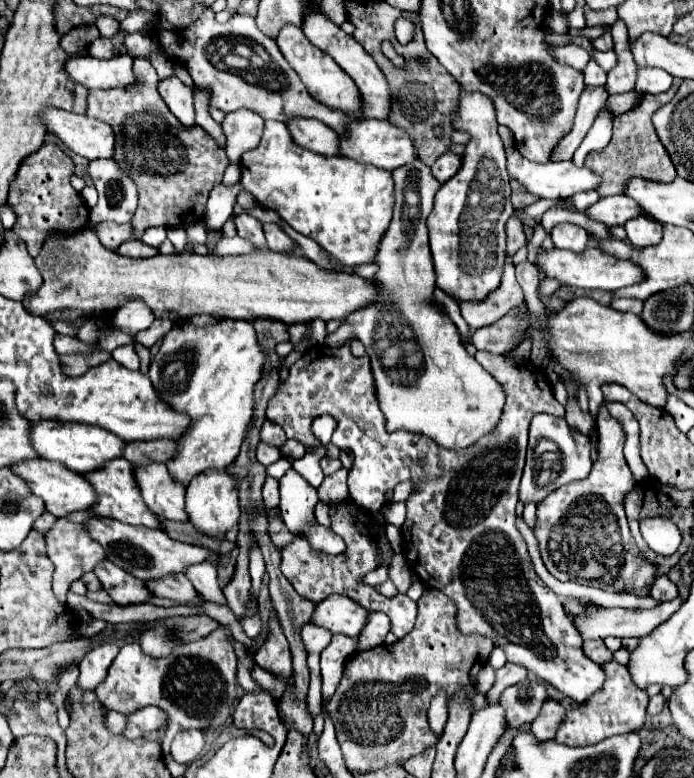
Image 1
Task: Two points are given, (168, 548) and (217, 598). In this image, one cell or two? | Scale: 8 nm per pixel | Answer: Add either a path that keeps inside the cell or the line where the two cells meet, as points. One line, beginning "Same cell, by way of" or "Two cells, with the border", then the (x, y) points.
Two cells, with the border (185, 573), (185, 570), (188, 568), (188, 565), (200, 564), (201, 562), (208, 561)

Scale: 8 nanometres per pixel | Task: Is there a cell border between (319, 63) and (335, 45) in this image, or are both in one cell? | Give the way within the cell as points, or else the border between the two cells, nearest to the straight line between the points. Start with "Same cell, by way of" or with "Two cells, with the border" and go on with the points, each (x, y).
Two cells, with the border (302, 27), (309, 42), (331, 56), (353, 79), (359, 91), (359, 98), (362, 100), (362, 115)

